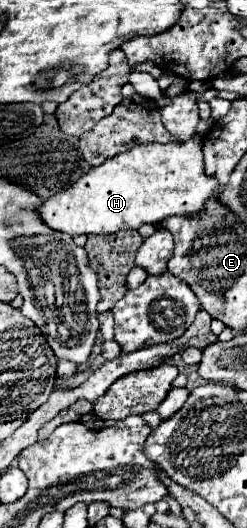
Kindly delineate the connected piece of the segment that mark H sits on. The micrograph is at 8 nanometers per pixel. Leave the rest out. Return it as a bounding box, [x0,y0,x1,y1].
[39,136,219,234]

